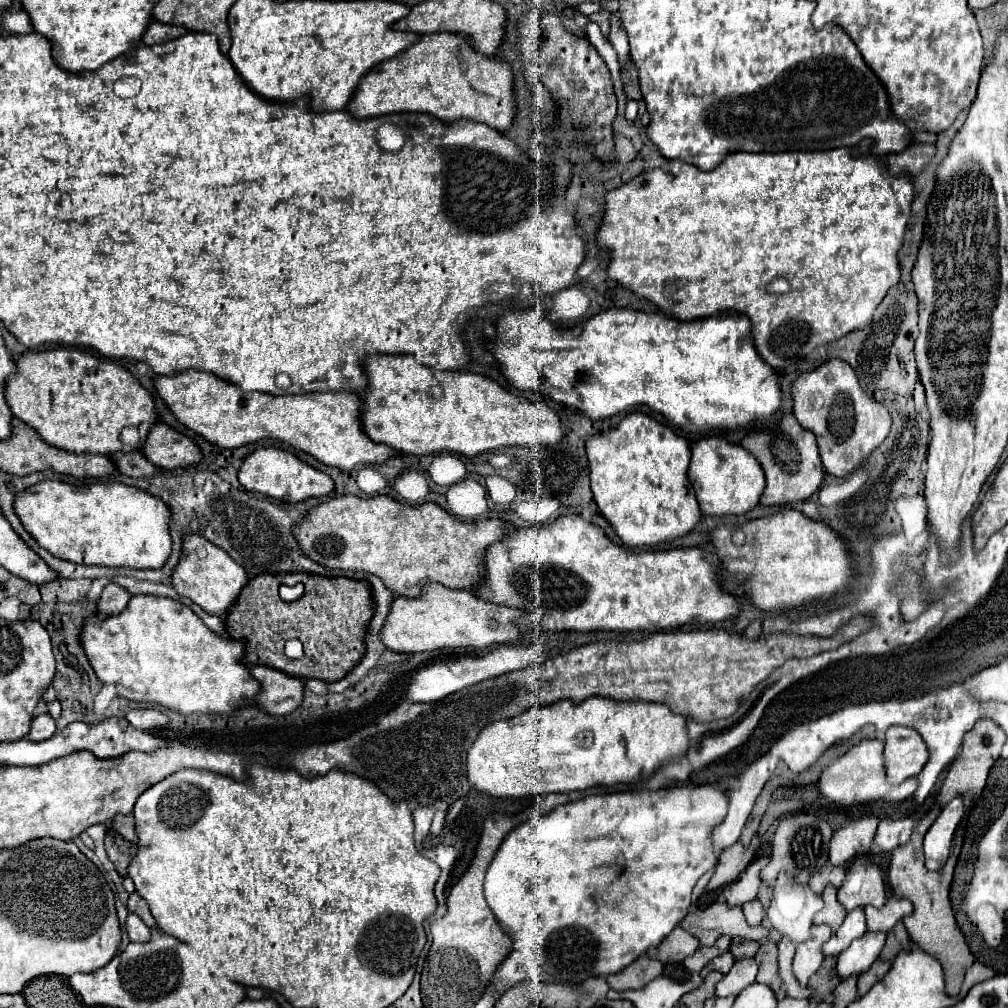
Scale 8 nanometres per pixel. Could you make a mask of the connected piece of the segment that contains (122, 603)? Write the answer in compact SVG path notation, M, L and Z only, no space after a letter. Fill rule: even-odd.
M108 584L98 600L98 616L108 618L108 616L122 612L122 608L126 608L128 600L130 600L130 594L124 588L120 588L118 584Z

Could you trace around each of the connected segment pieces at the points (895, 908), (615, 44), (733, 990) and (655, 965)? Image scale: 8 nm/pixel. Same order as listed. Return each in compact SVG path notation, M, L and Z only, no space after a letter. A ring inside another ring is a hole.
M890 898L886 900L886 904L876 910L872 906L866 906L866 926L868 930L884 930L886 934L908 914L912 914L912 904L908 900L898 900L898 898Z
M612 14L612 28L610 28L610 38L608 40L610 40L612 48L616 50L618 62L622 66L628 60L628 56L630 56L630 46L628 46L628 36L624 34L624 30L616 22L616 14Z
M744 958L738 960L732 970L716 984L716 996L726 998L726 996L738 996L742 990L746 990L758 972L758 964L754 958Z
M646 954L632 962L618 974L610 974L606 980L614 990L638 990L662 974L662 962L652 960Z

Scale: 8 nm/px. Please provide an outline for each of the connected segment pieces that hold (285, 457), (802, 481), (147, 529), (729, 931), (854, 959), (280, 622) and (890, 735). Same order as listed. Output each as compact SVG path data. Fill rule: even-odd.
M258 448L250 456L246 456L242 468L238 470L238 480L250 492L260 492L274 500L286 502L300 502L312 496L328 496L334 490L334 480L328 474L312 468L310 464L298 460L294 454L278 448Z
M784 416L780 422L768 426L762 432L754 432L742 440L742 446L760 462L766 474L766 490L760 498L764 506L776 504L794 504L804 502L818 492L826 472L818 452L816 436L804 430L794 416Z
M48 480L16 496L16 514L24 528L50 554L76 562L110 568L162 568L172 552L172 512L160 498L126 484L70 486Z
M714 902L712 906L704 910L690 912L680 926L688 930L692 936L698 938L702 946L712 946L720 936L730 938L748 938L748 940L762 940L768 936L768 930L764 926L752 928L746 924L742 908L728 908L726 902Z
M866 932L862 938L852 942L850 948L838 956L836 966L838 978L844 980L848 976L864 974L872 966L872 962L880 956L884 940L886 940L884 932Z
M262 574L252 578L238 602L232 606L232 610L226 616L226 630L232 634L234 640L246 640L246 656L244 662L248 664L264 664L272 666L276 670L282 670L290 676L298 678L320 678L326 682L338 682L342 680L362 658L366 650L366 630L374 614L374 598L372 598L372 586L366 580L350 580L350 578L328 578L328 576L316 576L316 574L290 574L296 576L304 584L304 596L294 602L284 602L278 596L280 576L286 574ZM290 638L298 638L304 644L304 658L302 660L290 660L284 656L284 644Z
M892 726L884 736L884 770L888 784L900 784L920 774L928 750L916 730Z

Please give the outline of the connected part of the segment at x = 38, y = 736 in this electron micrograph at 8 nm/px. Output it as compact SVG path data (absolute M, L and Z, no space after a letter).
M40 714L36 716L32 722L30 722L30 732L28 732L28 738L34 740L34 742L40 742L40 740L46 740L54 734L56 730L56 722L52 720L50 714Z

